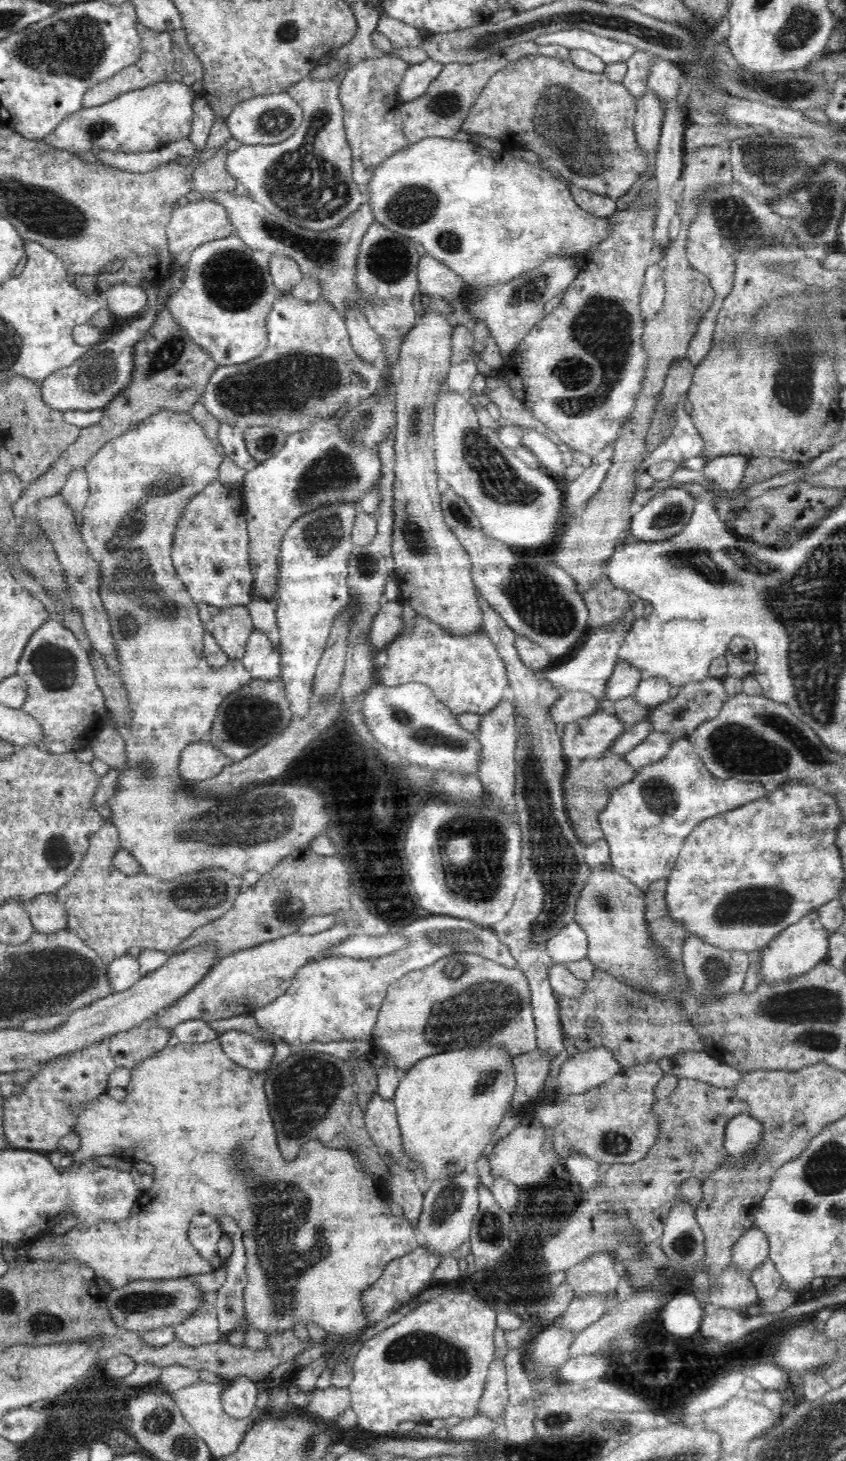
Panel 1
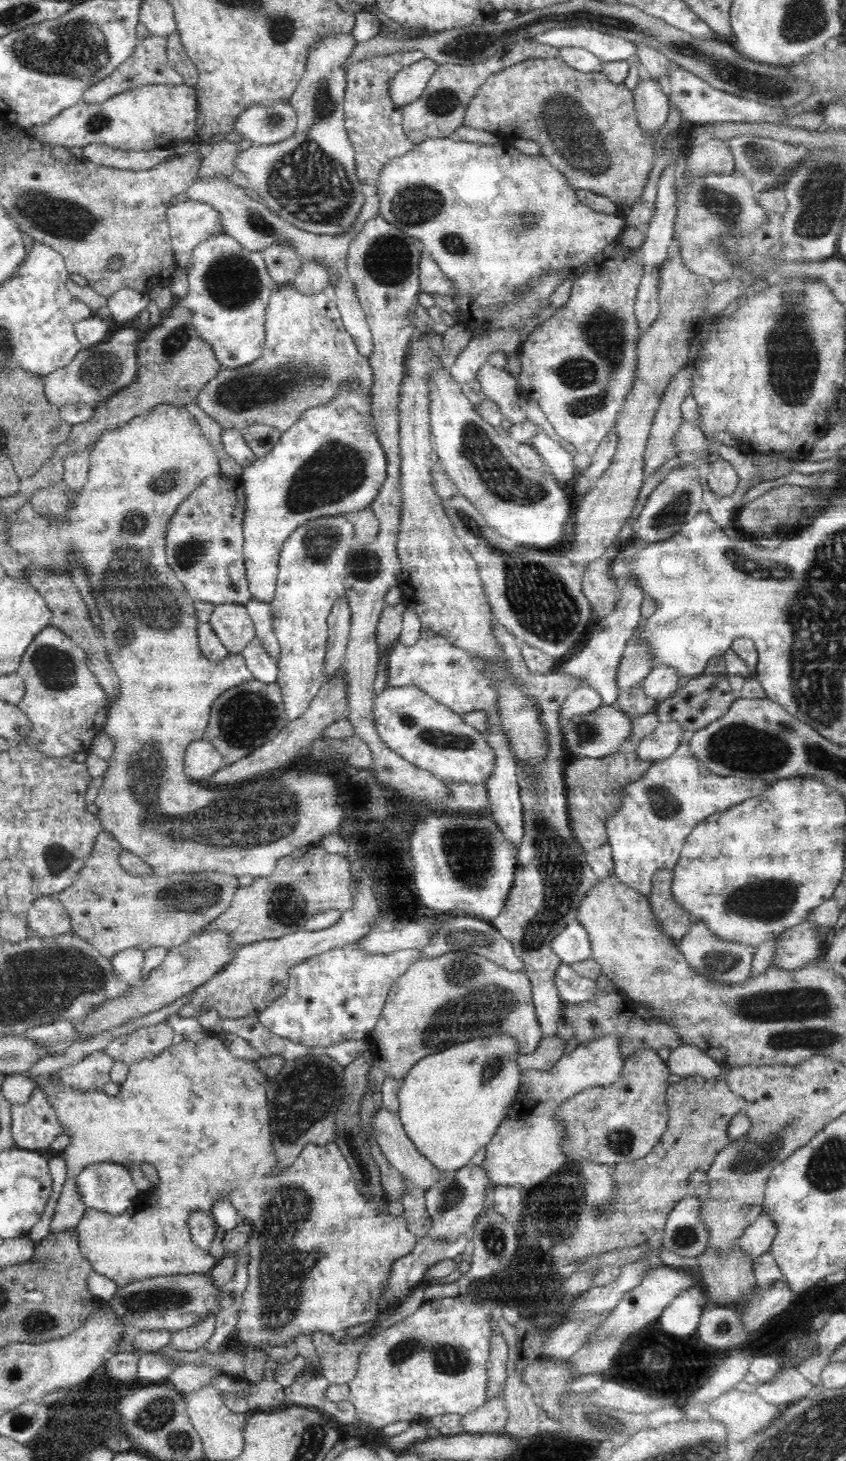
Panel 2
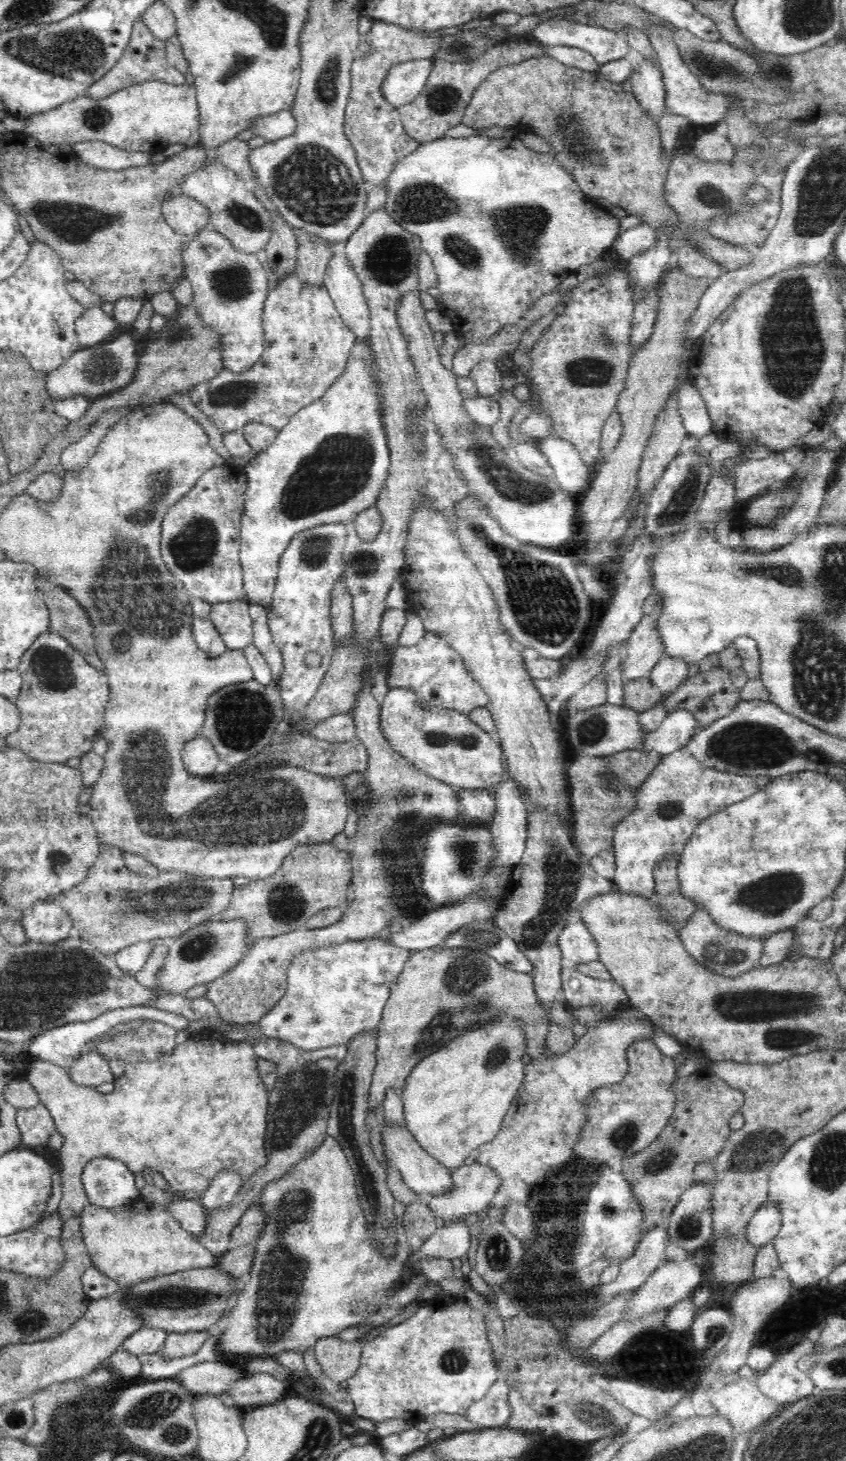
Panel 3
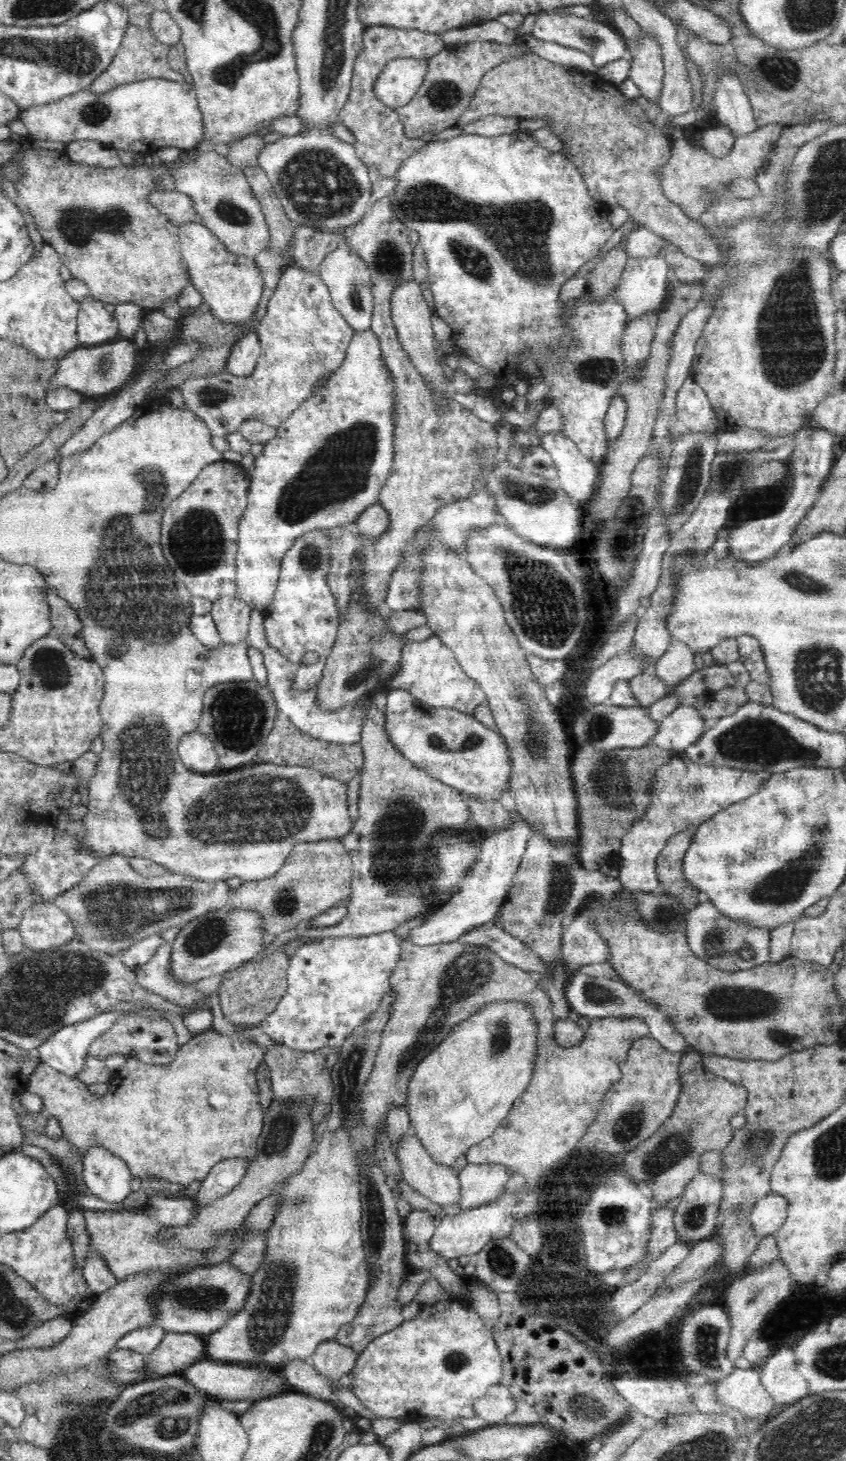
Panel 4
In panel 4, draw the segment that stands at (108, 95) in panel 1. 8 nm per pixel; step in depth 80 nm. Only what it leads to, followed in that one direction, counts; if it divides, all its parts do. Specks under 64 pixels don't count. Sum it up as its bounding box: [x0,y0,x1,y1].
[89,24,185,94]

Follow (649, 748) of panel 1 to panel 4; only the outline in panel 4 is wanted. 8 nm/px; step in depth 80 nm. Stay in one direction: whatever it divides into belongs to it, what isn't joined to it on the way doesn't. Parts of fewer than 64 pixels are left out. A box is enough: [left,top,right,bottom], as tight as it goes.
[650,705,706,752]

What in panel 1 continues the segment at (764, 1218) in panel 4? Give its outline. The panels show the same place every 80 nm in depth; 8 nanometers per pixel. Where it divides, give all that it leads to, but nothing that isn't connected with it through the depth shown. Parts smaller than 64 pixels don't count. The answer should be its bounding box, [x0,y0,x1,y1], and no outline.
[731,1226,769,1276]

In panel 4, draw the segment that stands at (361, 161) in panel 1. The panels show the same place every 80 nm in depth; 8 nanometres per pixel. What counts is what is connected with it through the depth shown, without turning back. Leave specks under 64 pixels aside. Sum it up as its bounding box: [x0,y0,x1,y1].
[339,25,446,179]

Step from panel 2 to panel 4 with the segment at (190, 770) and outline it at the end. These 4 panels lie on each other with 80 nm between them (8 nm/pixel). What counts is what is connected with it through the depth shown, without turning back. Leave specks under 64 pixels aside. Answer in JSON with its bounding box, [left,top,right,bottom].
[179,732,220,778]

